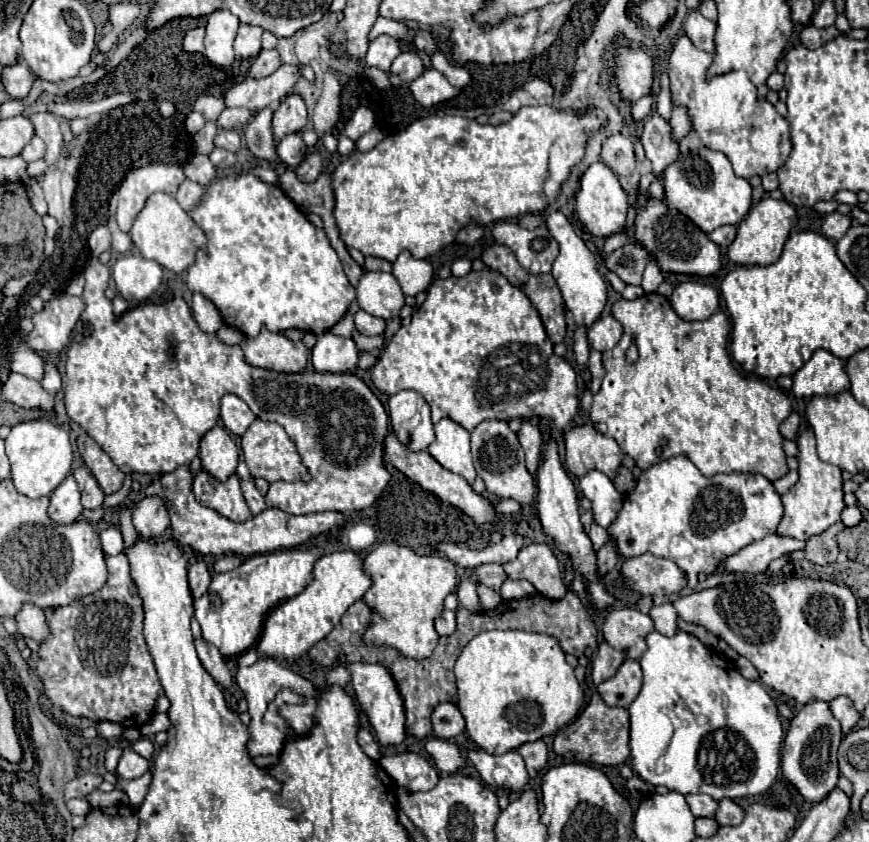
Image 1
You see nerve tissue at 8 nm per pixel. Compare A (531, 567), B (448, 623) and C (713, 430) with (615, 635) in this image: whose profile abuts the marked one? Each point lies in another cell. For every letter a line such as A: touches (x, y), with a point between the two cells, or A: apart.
A: apart
B: apart
C: apart

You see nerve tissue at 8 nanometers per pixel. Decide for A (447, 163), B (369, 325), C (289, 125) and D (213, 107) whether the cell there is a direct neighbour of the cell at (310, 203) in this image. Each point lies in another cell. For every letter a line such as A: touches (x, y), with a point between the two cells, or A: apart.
A: touches (333, 210)
B: apart
C: apart
D: apart

